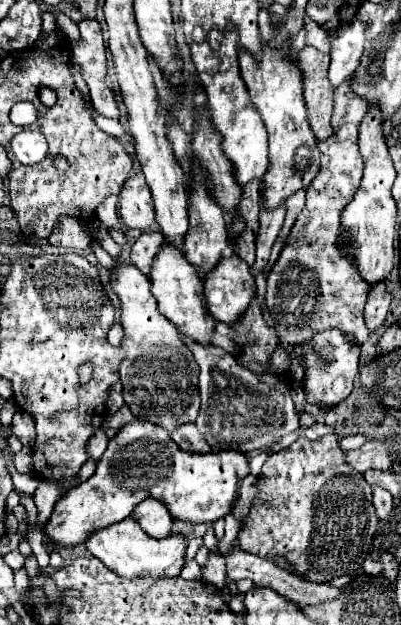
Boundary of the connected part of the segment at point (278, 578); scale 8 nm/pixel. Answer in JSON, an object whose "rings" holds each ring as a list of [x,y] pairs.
{"rings":[[[234,544],[230,548],[230,552],[226,554],[226,574],[232,578],[232,580],[240,580],[240,578],[250,578],[254,584],[258,586],[270,586],[274,588],[276,592],[282,592],[284,596],[292,598],[292,600],[300,600],[300,604],[308,604],[308,606],[318,606],[320,602],[324,600],[332,600],[340,594],[338,588],[332,588],[328,584],[318,584],[318,582],[308,582],[308,580],[302,580],[282,568],[278,568],[272,560],[268,558],[260,558],[260,556],[254,556],[254,554],[248,554],[246,550],[242,550],[238,544]]]}

